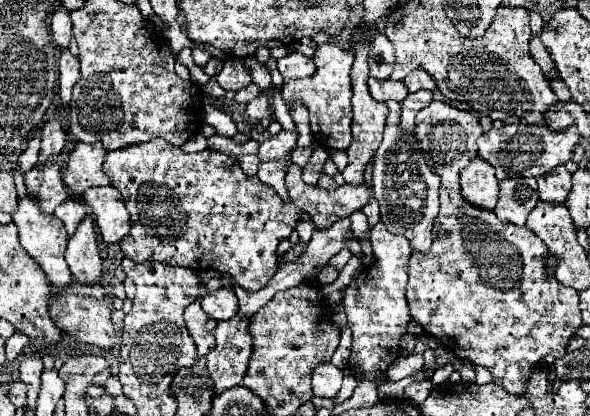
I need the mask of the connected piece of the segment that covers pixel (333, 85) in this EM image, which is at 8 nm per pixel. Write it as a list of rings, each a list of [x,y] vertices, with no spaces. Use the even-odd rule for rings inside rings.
[[[324,43],[316,49],[314,63],[318,67],[316,77],[298,79],[298,81],[286,81],[282,89],[282,97],[286,103],[302,101],[310,111],[310,129],[312,135],[318,139],[318,145],[324,149],[348,149],[352,143],[352,85],[350,85],[350,69],[354,63],[354,55],[350,51],[344,51],[332,43]]]

